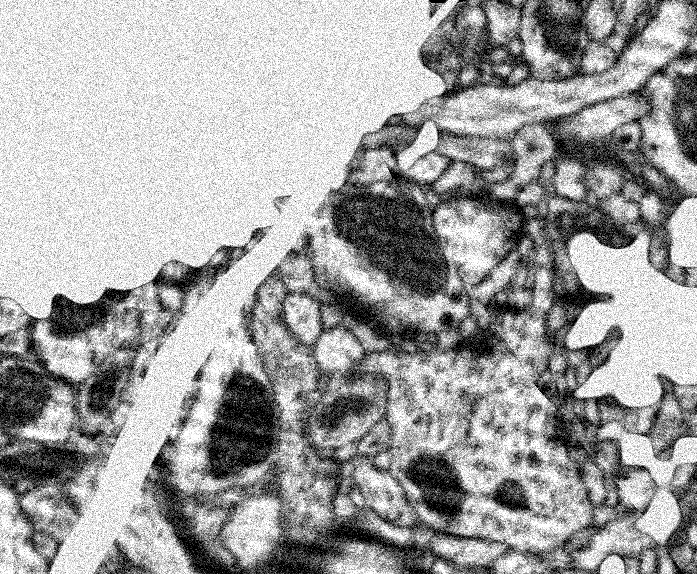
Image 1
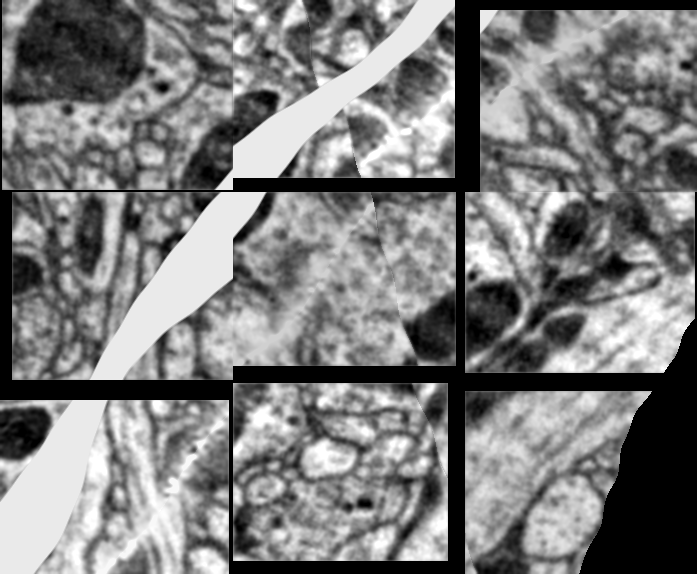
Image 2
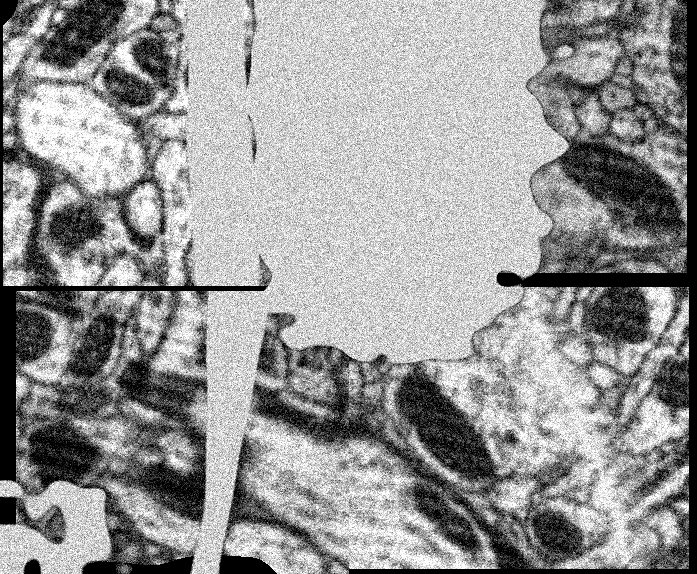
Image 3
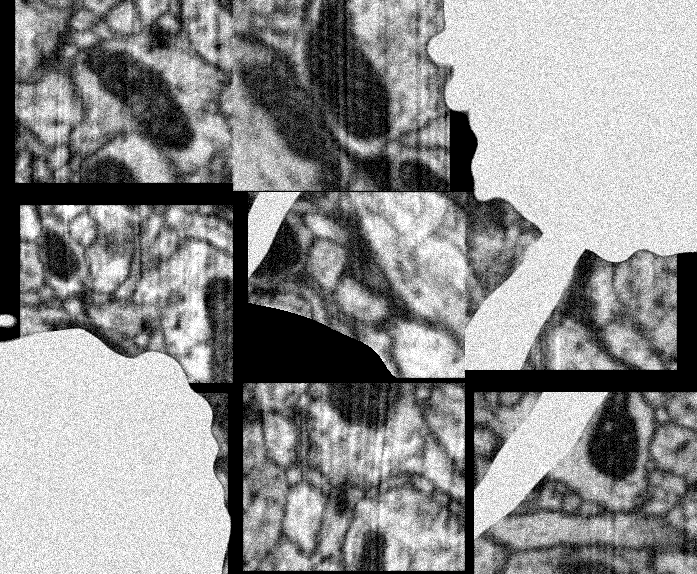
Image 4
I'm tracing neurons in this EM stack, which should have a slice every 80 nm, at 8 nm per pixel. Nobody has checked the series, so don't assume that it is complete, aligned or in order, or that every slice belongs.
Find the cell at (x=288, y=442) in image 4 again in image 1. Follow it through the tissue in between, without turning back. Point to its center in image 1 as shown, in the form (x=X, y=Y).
(x=301, y=313)

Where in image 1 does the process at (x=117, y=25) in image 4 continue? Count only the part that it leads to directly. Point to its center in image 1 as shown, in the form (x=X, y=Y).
(x=570, y=179)

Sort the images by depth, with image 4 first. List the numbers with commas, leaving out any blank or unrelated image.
4, 2, 3, 1

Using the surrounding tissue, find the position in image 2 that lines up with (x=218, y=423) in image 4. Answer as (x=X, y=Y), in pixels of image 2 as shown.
(x=325, y=6)

